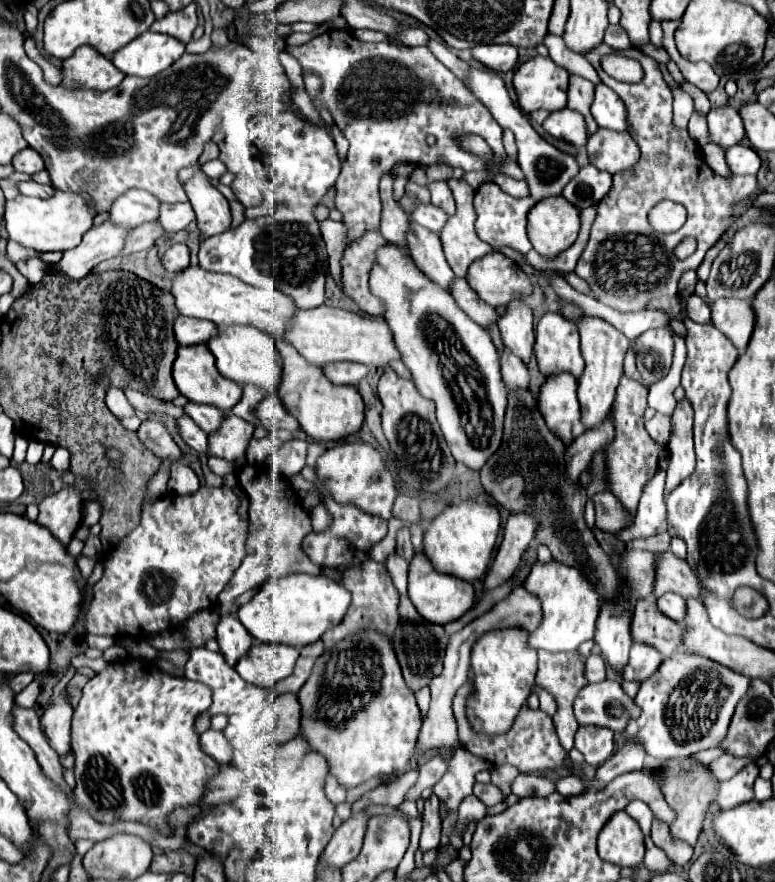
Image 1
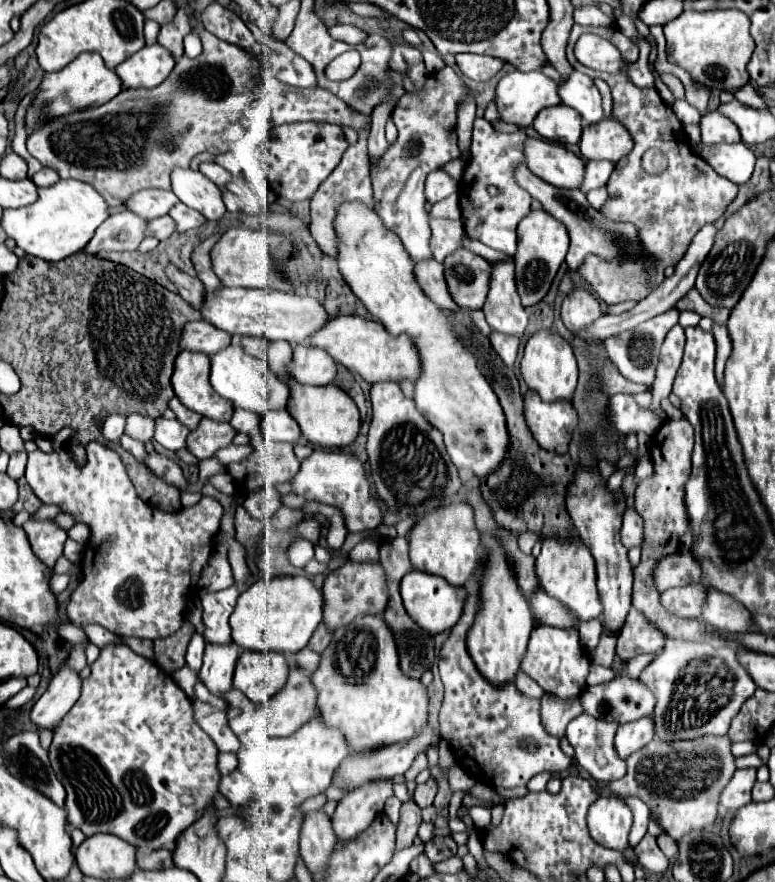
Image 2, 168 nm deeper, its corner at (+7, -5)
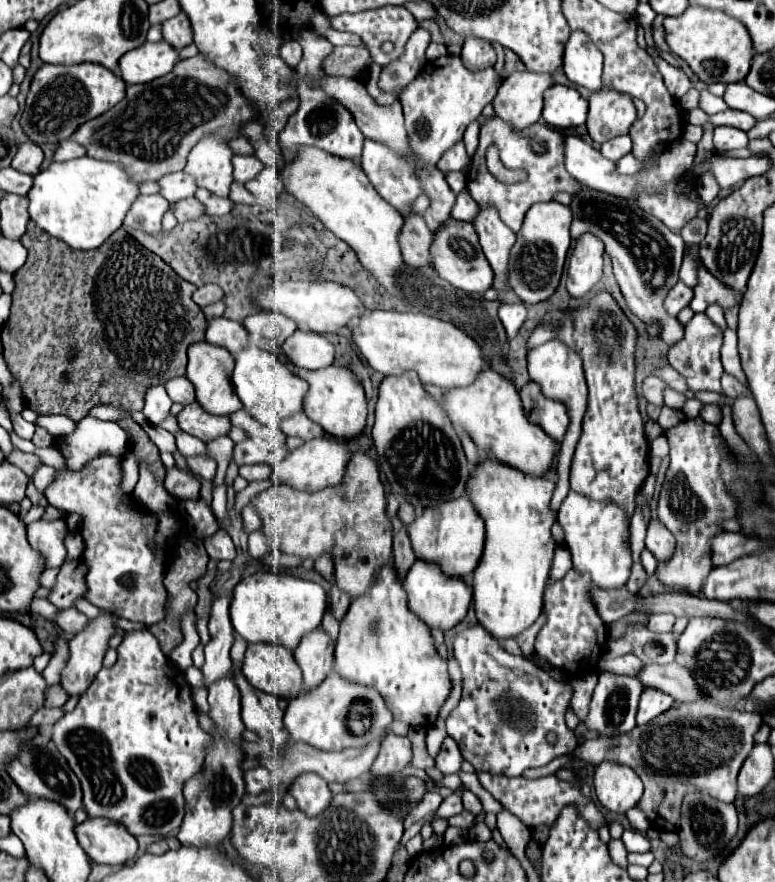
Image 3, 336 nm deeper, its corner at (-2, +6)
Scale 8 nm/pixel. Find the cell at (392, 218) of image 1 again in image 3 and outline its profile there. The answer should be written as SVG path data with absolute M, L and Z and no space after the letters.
M418 26L408 44L406 44L406 54L400 58L400 62L392 62L390 66L382 68L382 74L380 74L380 90L384 92L392 92L396 88L404 88L408 82L412 82L418 72L422 70L422 66L426 64L426 48L430 44L430 32L422 26Z

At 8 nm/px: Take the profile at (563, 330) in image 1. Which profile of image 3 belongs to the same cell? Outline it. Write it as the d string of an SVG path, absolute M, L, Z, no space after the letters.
M550 340L550 342L546 342L546 344L528 352L528 372L530 372L530 378L540 386L542 394L552 398L552 400L562 402L568 408L568 414L570 414L570 426L568 426L568 432L566 432L562 446L560 446L560 458L558 458L556 478L554 478L556 480L556 492L554 492L554 498L552 498L552 508L558 510L562 500L566 498L566 494L570 490L570 486L568 486L570 460L572 460L576 442L582 434L582 418L584 418L586 408L588 408L588 388L586 388L586 380L584 380L582 360L578 358L578 354L574 350L570 350L568 346L562 346L562 342Z

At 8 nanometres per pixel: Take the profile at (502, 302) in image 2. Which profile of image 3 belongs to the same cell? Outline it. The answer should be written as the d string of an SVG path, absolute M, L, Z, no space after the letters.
M480 206L480 212L472 220L472 224L480 238L480 246L496 274L494 288L496 290L508 288L506 262L510 258L510 246L514 246L516 234L508 226L504 226L494 206Z

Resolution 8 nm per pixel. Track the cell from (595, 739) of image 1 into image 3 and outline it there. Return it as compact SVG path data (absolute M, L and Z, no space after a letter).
M602 672L598 678L598 686L594 690L594 698L590 704L590 714L586 718L588 730L596 734L622 734L636 726L636 710L638 698L642 694L642 684L636 676L620 676L612 672Z

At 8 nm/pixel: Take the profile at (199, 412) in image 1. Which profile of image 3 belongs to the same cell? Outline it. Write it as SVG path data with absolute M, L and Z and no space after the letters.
M184 376L170 378L170 380L166 382L166 392L168 392L168 396L172 398L172 402L178 402L178 404L182 404L182 406L186 406L186 404L190 404L190 402L196 400L194 388L192 388L192 384L190 384Z

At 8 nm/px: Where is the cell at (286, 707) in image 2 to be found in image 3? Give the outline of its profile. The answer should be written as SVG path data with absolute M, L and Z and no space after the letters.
M320 626L302 638L294 650L294 658L304 674L302 690L310 690L310 686L318 686L334 666L334 640Z

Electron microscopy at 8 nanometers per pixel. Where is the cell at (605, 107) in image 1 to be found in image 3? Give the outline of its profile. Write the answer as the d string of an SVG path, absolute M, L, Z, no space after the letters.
M582 30L570 32L564 50L564 72L570 82L586 86L590 92L602 88L602 52Z

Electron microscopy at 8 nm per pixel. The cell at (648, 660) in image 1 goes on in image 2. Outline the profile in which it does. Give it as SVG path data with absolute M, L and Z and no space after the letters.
M631 607L629 617L617 639L617 657L629 661L631 657L641 653L657 655L663 649L663 645L665 639L661 637L661 633L657 633L657 629L653 629L653 625L649 625L645 617L635 613L635 609Z

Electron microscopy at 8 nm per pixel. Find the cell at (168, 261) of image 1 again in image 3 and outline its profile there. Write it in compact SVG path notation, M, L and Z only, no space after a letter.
M206 284L206 286L200 286L200 288L194 292L192 300L194 300L200 308L206 308L206 306L218 302L222 296L224 296L224 292L222 292L220 286L216 286L216 284Z

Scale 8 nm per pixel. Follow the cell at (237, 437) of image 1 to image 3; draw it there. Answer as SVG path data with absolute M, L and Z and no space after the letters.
M198 402L184 406L176 418L182 430L200 438L202 442L210 442L222 434L228 434L230 430L230 420L226 416L212 416L204 412Z

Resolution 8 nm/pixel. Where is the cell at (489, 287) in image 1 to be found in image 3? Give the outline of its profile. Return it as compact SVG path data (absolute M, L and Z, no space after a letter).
M454 218L446 220L446 224L442 224L438 232L434 232L434 240L430 246L430 262L440 274L440 278L448 280L452 286L460 290L484 294L488 288L492 288L494 272L486 262L482 248L478 246L478 236L474 234L474 228L470 222L462 222Z

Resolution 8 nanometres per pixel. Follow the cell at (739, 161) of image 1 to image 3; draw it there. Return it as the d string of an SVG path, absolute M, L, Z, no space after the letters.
M718 126L714 128L714 148L720 150L734 150L734 148L746 148L748 136L746 132L738 128L728 128L728 126Z

